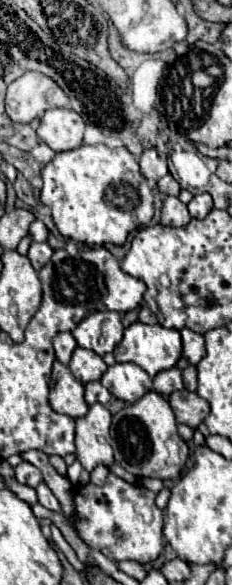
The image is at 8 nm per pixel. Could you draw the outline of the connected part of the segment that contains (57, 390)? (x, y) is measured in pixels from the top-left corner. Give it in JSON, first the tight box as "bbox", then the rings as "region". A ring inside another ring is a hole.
{"bbox":[50,360,88,418],"region":[[[54,360],[52,378],[50,406],[70,418],[82,418],[88,412],[88,404],[84,402],[84,384],[74,380],[70,368],[58,360]]]}

